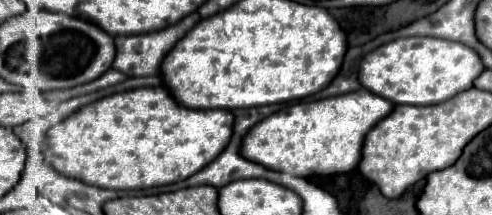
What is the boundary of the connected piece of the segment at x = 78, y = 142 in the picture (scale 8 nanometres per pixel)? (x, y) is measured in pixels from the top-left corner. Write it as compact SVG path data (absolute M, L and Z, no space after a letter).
M165 86L135 88L121 94L101 98L83 106L79 112L53 126L47 132L45 158L51 166L81 182L103 186L111 190L139 190L151 186L165 186L185 180L207 164L211 164L229 144L233 136L235 116L229 110L195 110L181 106Z

